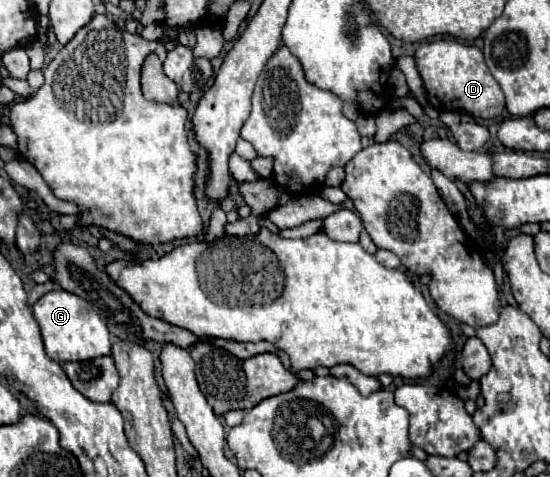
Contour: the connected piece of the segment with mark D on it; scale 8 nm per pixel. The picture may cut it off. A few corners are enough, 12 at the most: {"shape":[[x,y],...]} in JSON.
{"shape":[[419,45],[415,63],[439,113],[501,115],[505,97],[475,45]]}

